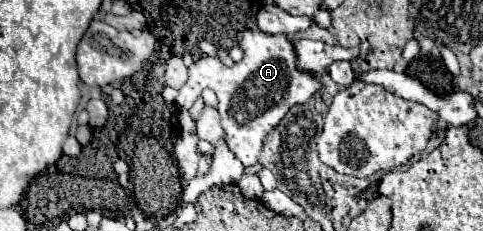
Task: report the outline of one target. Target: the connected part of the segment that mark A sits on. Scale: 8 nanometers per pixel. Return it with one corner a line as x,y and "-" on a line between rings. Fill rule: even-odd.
242,31
242,33
238,33
238,43
244,49
244,59
240,63
226,67
216,57
202,57
188,69
186,85
200,83
204,87
212,87
212,91
218,95
218,101
220,101
220,119
222,119
222,129
224,129
224,141
228,143
230,151
248,167
258,161
258,153
262,149
264,137
280,123
280,119
286,115
286,111
296,103
306,103
320,89
320,83
314,75
302,73
296,69
296,55
292,49
292,41
286,35
268,35
264,31

